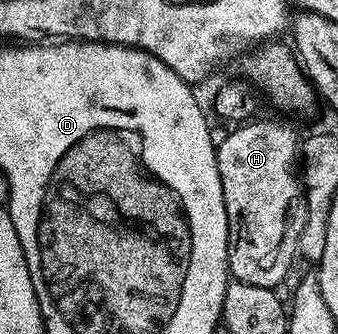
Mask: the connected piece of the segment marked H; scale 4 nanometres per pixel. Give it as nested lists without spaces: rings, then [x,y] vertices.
[[[257,119],[230,129],[216,147],[224,209],[228,217],[228,265],[231,276],[239,283],[277,288],[278,283],[285,281],[296,260],[300,229],[304,229],[306,220],[306,196],[295,171],[300,155],[300,135],[278,119]]]

